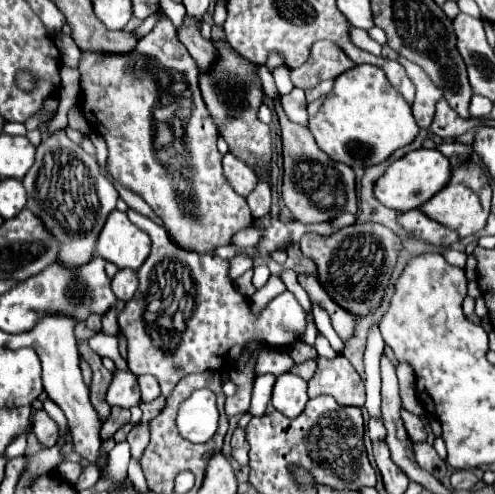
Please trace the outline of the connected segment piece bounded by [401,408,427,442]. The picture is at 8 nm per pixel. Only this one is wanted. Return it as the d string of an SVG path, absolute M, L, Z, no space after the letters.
M403 408L403 410L401 410L401 418L403 418L405 428L407 428L407 434L409 434L409 438L411 438L413 442L423 442L423 440L427 438L425 426L423 426L423 422L421 422L419 416L415 416L415 414L411 414L411 412L407 412L407 410Z

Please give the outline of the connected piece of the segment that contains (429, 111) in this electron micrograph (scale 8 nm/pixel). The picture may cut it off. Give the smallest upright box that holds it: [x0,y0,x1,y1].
[399,56,443,128]

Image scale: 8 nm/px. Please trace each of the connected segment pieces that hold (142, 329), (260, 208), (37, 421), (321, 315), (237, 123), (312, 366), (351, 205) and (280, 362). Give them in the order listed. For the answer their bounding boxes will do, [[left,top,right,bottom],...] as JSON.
[[119,208,305,396],[247,182,271,220],[33,410,59,446],[311,304,343,354],[199,38,271,178],[291,360,317,380],[275,102,357,224],[255,350,293,374]]

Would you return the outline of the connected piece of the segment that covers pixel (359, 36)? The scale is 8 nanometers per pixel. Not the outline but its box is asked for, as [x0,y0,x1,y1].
[349,28,381,56]

